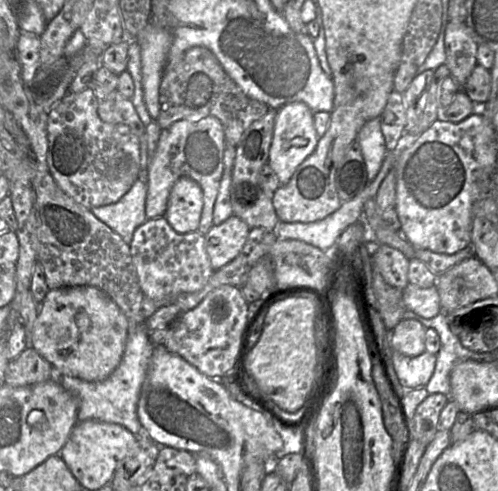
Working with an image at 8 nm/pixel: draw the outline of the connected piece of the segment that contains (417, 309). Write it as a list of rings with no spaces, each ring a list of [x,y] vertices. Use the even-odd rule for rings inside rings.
[[[409,283],[402,290],[402,298],[408,311],[423,318],[433,318],[442,312],[440,296],[436,286],[420,288]]]

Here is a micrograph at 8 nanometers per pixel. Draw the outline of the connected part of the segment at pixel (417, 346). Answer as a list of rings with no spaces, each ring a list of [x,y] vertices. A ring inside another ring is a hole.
[[[402,319],[390,333],[391,349],[408,357],[417,357],[426,351],[427,328],[416,319]]]

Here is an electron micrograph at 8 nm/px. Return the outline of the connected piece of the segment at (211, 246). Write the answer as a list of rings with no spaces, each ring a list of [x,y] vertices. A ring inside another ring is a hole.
[[[235,214],[209,229],[205,249],[214,270],[225,266],[241,252],[249,231],[247,223]]]

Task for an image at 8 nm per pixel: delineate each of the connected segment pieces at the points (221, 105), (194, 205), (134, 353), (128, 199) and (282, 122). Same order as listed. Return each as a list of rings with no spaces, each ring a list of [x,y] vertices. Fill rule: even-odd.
[[[194,46],[167,62],[159,89],[159,105],[156,121],[162,130],[182,119],[197,121],[215,116],[223,126],[226,143],[235,147],[244,131],[269,110],[267,104],[247,96],[225,72],[217,57],[203,46]]]
[[[181,177],[173,185],[164,214],[179,234],[198,231],[203,209],[201,186],[189,177]]]
[[[144,326],[129,327],[124,354],[118,367],[101,382],[89,382],[62,373],[52,367],[50,380],[72,393],[78,400],[77,419],[79,421],[98,420],[119,424],[135,435],[145,435],[137,416],[137,403],[142,384],[146,378],[154,345],[149,339],[149,331]]]
[[[138,178],[119,201],[90,211],[129,245],[134,231],[147,220],[146,197],[147,184]]]
[[[292,102],[277,110],[273,139],[267,164],[276,173],[281,185],[285,185],[296,168],[315,150],[319,136],[314,126],[313,111],[303,102]]]

